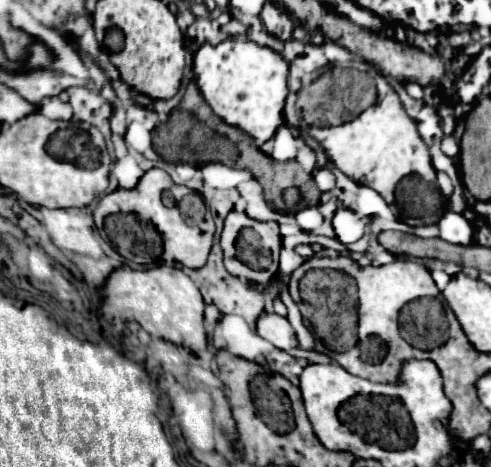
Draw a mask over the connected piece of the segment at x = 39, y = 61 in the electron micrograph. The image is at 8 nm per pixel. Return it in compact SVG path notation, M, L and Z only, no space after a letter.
M44 43L32 45L32 57L28 61L28 67L48 67L52 61L52 55Z

